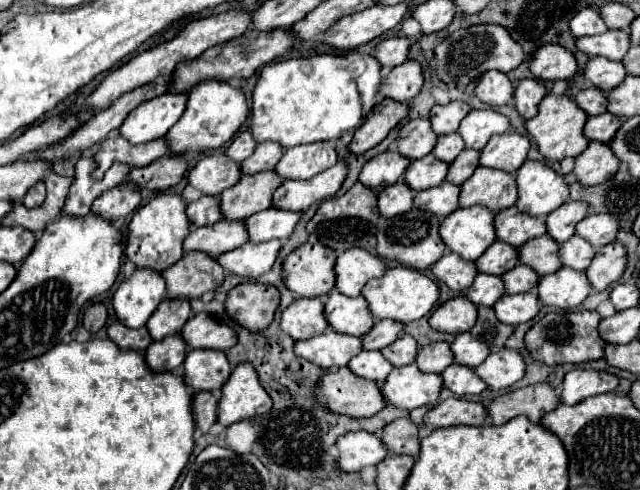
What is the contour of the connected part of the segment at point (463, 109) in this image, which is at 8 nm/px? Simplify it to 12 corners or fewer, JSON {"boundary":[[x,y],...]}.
{"boundary":[[463,101],[435,105],[431,109],[431,129],[435,135],[457,131],[469,113]]}

